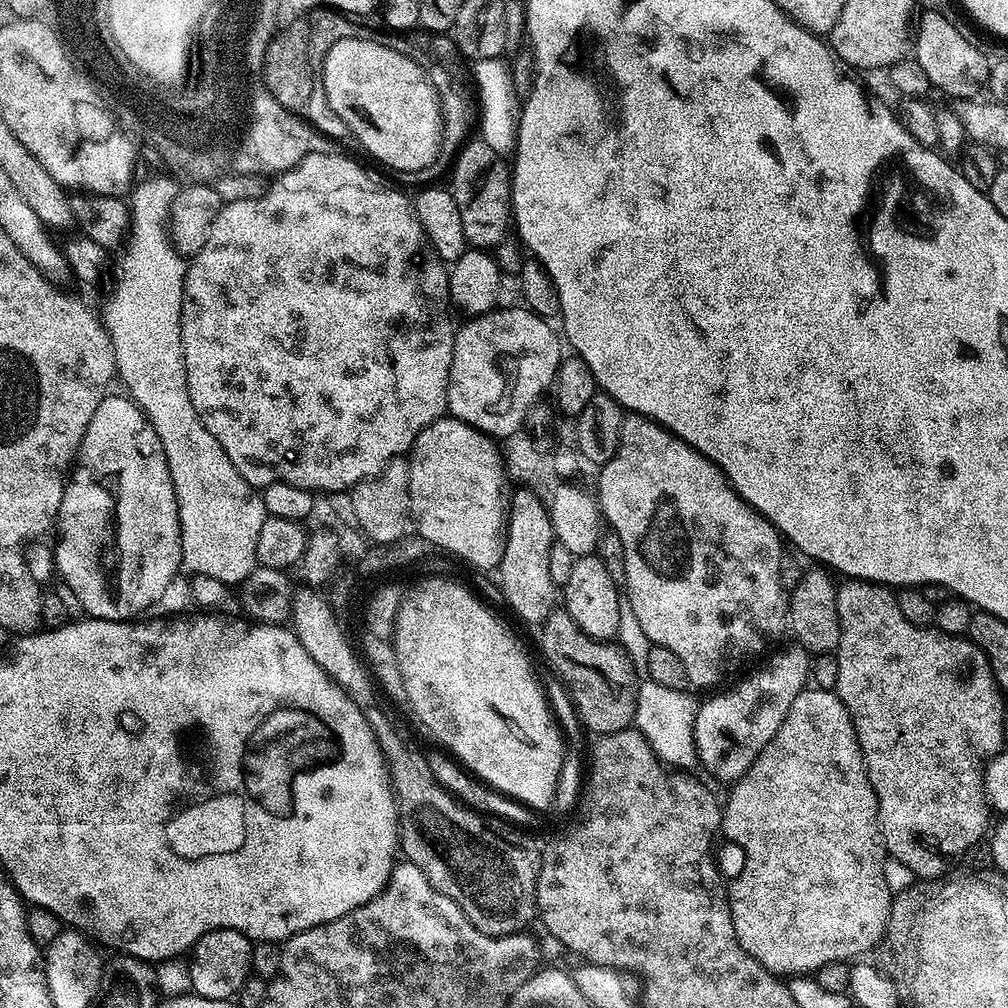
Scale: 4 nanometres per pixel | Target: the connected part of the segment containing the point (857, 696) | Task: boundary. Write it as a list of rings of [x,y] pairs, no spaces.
[[[845,579],[836,589],[838,602],[838,622],[840,623],[840,641],[834,653],[836,659],[836,685],[834,691],[852,719],[860,748],[864,751],[864,763],[868,765],[868,777],[876,795],[880,833],[884,839],[884,851],[892,856],[904,868],[909,868],[916,878],[942,877],[953,867],[956,856],[972,848],[980,839],[985,839],[990,828],[990,805],[984,792],[984,765],[1002,751],[1004,744],[1004,704],[1000,687],[994,682],[994,674],[990,670],[990,662],[986,662],[986,654],[964,636],[951,636],[933,626],[923,628],[914,626],[903,616],[896,605],[896,592],[883,584],[872,584],[869,580]]]

